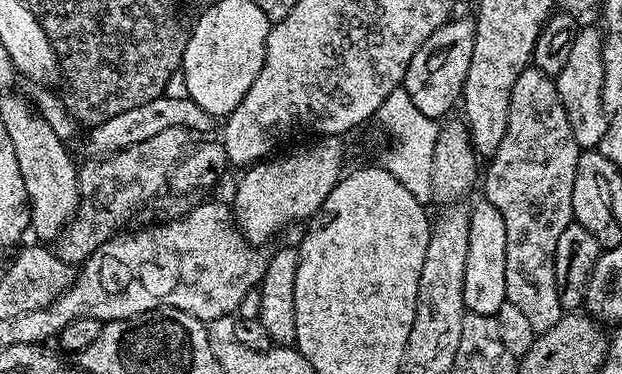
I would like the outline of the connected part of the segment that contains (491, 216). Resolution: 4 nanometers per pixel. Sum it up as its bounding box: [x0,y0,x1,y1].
[463,198,507,316]

